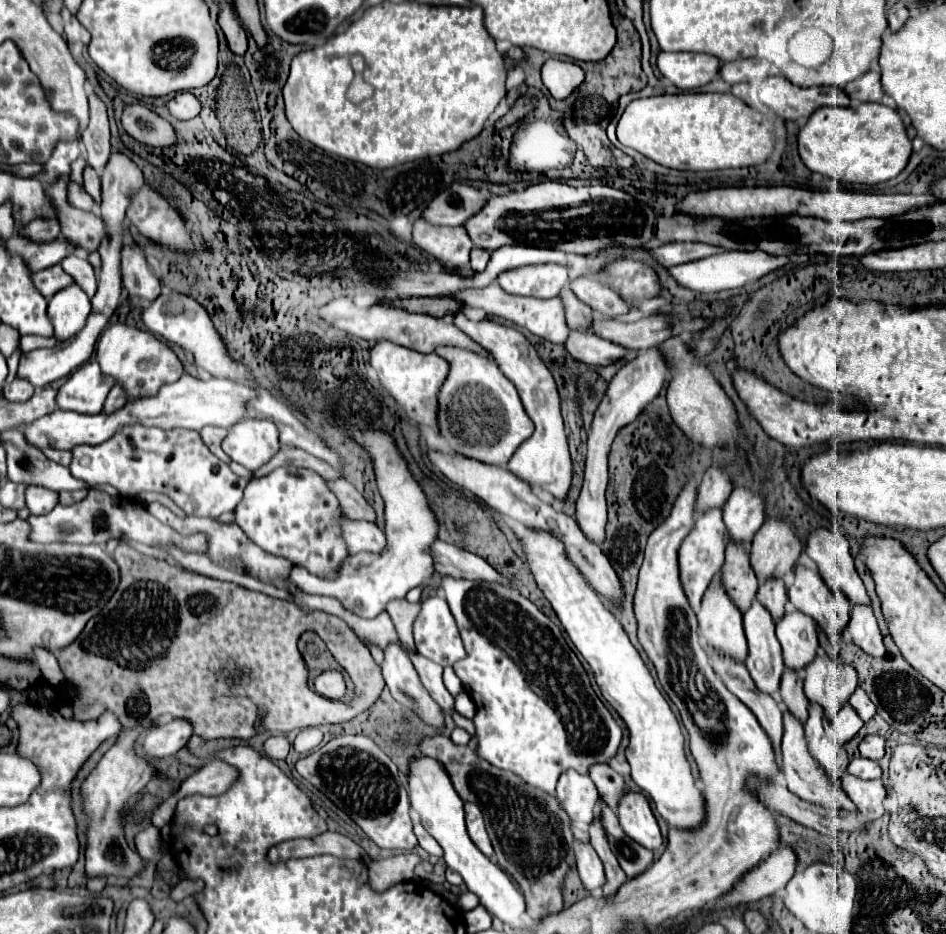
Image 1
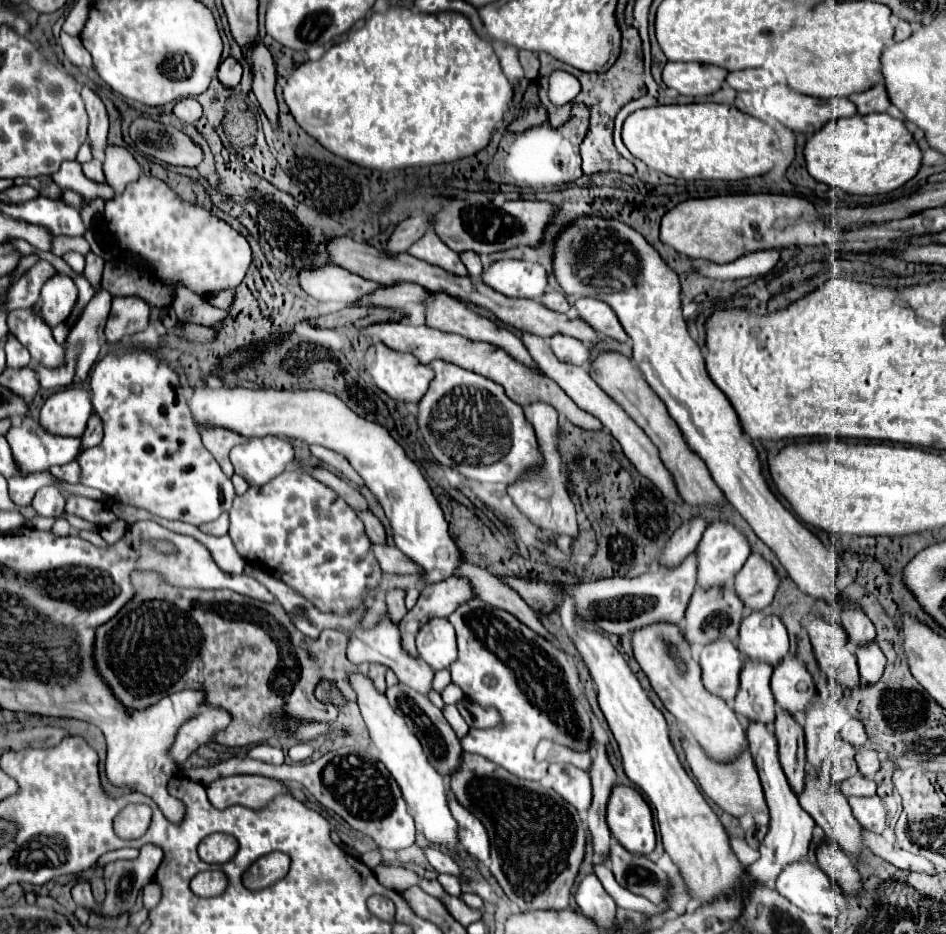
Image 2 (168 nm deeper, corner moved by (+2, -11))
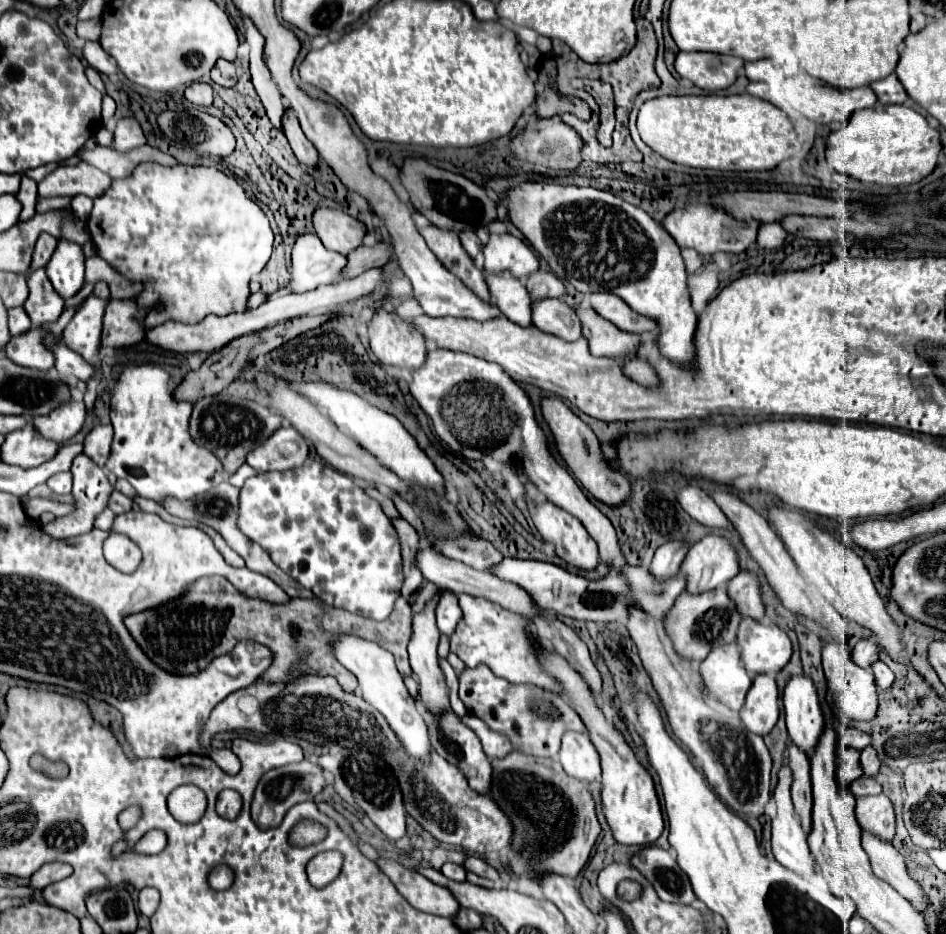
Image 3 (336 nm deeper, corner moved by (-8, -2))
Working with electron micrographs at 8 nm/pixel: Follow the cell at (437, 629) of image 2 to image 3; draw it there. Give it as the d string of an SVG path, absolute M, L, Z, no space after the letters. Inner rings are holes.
M444 591L444 601L438 603L436 607L436 621L438 621L438 629L442 635L452 637L456 625L462 619L462 611L456 603L456 595L452 595L452 591Z

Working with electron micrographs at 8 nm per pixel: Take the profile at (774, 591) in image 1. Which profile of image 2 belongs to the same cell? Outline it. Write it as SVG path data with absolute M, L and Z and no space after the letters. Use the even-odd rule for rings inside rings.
M750 612L740 624L740 636L738 636L738 650L746 660L758 660L764 664L778 664L778 660L784 660L788 654L788 634L782 624L782 620L770 612Z

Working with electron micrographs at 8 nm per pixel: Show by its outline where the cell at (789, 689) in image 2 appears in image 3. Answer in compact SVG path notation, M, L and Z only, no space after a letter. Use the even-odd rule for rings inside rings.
M792 675L784 687L782 701L790 739L810 753L824 729L824 717L814 681L806 675Z

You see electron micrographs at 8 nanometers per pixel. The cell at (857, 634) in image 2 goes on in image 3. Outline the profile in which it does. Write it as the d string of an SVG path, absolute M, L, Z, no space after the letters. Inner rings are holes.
M868 637L868 639L860 639L856 645L854 645L854 649L852 649L852 657L854 657L854 661L860 665L860 667L870 667L876 659L878 659L878 651L880 651L880 647L876 645L876 641L872 639L872 637Z

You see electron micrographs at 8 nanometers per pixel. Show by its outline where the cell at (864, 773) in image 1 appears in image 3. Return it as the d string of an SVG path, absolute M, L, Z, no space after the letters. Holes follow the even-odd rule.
M862 775L862 777L858 777L856 781L850 783L848 791L852 791L854 797L858 797L858 795L876 795L876 793L882 793L882 785L878 783L876 777Z

